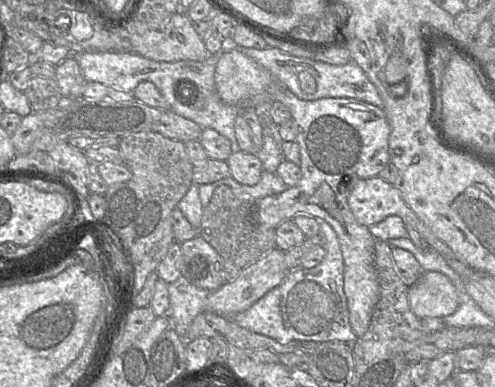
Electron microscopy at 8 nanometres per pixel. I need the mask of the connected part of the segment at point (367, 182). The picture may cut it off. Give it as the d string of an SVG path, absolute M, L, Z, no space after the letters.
M380 177L358 180L351 189L348 206L358 224L369 227L383 221L391 215L399 216L405 225L413 227L427 241L429 246L442 257L451 252L445 244L435 238L432 231L417 217L411 208L405 203L400 192L391 184Z

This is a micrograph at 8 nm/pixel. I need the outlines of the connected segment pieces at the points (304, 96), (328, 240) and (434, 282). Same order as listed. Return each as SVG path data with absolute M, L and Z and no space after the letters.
M275 47L239 49L266 68L299 99L312 101L320 98L357 98L383 109L383 100L377 88L354 61L345 65L331 65L304 57L295 57Z
M316 219L319 224L319 237L326 251L323 261L316 267L310 269L295 269L288 272L283 281L275 288L266 293L248 310L230 317L237 325L256 334L260 334L280 343L290 341L315 341L327 342L339 340L344 342L355 342L357 336L351 329L349 323L349 311L347 299L344 294L344 261L340 243L332 227L322 219Z
M424 272L418 281L409 287L409 306L419 318L443 318L452 315L459 306L459 297L453 283L438 272Z

